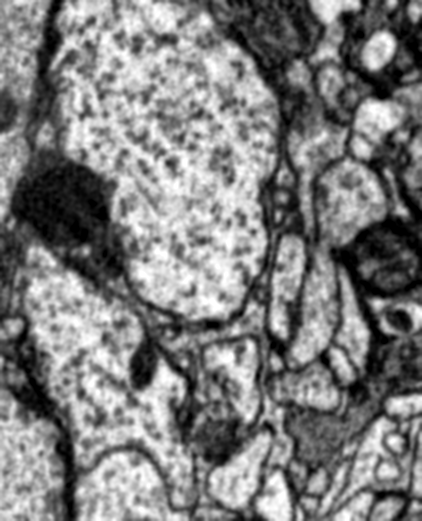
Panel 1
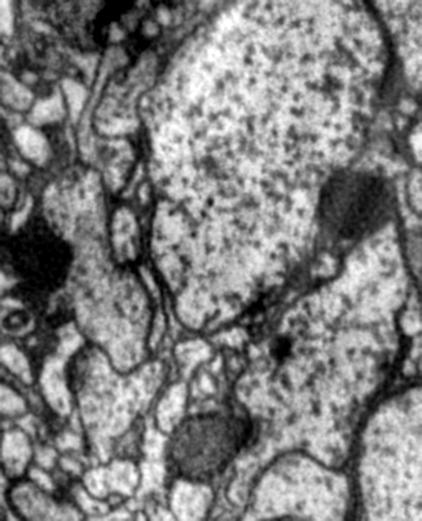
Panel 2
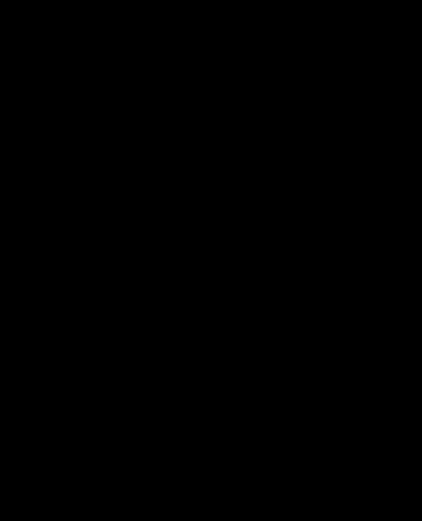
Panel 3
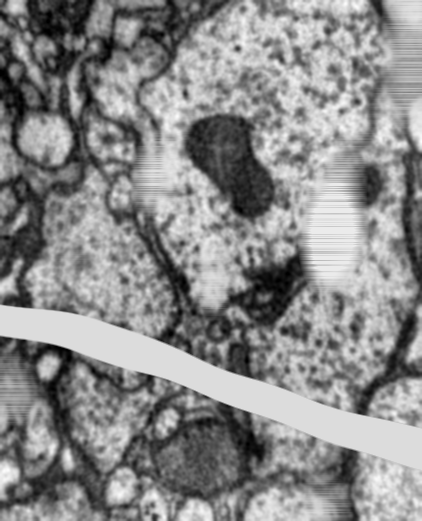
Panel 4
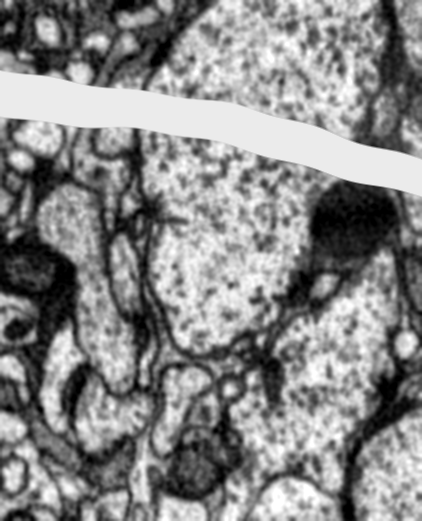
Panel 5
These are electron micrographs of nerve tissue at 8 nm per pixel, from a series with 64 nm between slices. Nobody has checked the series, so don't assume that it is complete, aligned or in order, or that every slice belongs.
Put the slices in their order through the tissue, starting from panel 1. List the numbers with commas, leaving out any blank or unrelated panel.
1, 5, 2, 4

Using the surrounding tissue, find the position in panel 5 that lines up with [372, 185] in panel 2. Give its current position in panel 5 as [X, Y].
[369, 200]

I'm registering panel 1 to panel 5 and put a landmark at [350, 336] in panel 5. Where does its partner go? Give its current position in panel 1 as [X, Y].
[66, 315]

